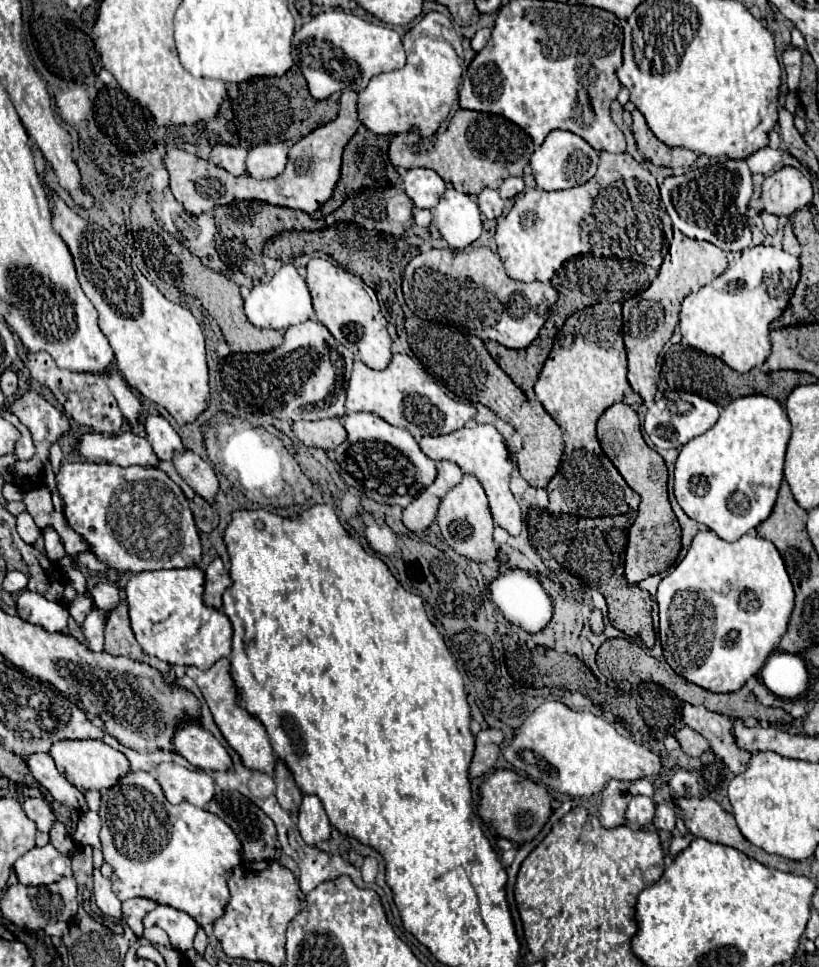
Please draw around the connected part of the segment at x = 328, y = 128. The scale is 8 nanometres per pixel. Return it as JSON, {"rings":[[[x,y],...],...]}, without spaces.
{"rings":[[[346,90],[340,96],[340,112],[334,122],[328,122],[292,146],[292,156],[288,158],[286,170],[270,180],[256,180],[252,176],[232,176],[224,168],[214,166],[208,160],[202,160],[184,150],[172,148],[166,156],[166,168],[170,172],[170,188],[178,202],[184,204],[186,212],[202,214],[220,204],[230,204],[234,200],[262,200],[274,206],[286,206],[302,212],[316,212],[334,192],[336,182],[340,178],[342,152],[348,140],[356,134],[360,120],[356,114],[358,94],[354,90]]]}

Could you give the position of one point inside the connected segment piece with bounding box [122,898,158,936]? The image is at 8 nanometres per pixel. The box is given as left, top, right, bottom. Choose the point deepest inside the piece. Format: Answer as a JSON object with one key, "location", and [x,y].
{"location":[137,908]}

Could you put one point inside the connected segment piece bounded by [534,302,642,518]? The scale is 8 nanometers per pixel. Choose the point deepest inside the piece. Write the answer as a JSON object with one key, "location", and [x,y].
{"location":[585,373]}

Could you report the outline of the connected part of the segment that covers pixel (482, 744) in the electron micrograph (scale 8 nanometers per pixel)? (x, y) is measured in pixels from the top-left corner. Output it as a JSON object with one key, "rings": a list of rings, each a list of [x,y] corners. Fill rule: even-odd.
{"rings":[[[484,728],[476,736],[476,748],[470,762],[470,778],[484,776],[496,762],[500,754],[500,744],[504,742],[504,734],[494,728]]]}

